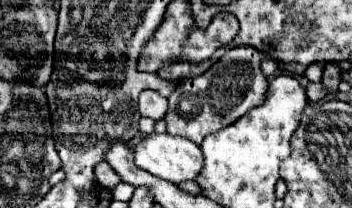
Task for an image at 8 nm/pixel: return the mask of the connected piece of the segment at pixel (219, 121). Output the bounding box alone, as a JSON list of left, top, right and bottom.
[163,45,267,145]

